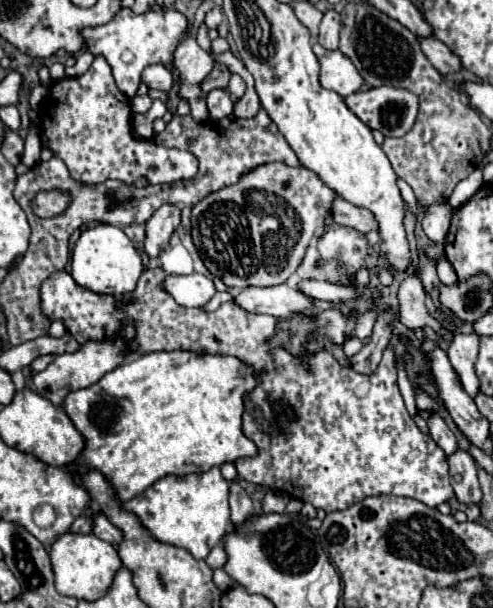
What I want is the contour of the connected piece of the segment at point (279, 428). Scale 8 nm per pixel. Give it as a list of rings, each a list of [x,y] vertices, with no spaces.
[[[147,269],[133,291],[137,301],[117,309],[115,297],[89,293],[67,271],[57,271],[41,285],[41,309],[53,321],[63,319],[67,331],[79,343],[109,337],[109,333],[117,333],[117,325],[125,317],[133,317],[137,321],[137,345],[133,345],[133,353],[173,349],[225,353],[263,371],[257,389],[245,397],[243,429],[259,449],[255,457],[237,461],[237,473],[245,481],[281,493],[285,483],[289,497],[311,503],[327,513],[349,509],[369,495],[411,497],[427,507],[437,507],[453,497],[443,449],[417,429],[405,409],[397,387],[391,345],[373,375],[359,375],[349,367],[341,367],[329,351],[311,357],[311,371],[305,371],[285,349],[265,345],[279,319],[247,313],[233,301],[207,313],[181,307],[159,287],[165,277],[163,269]]]

